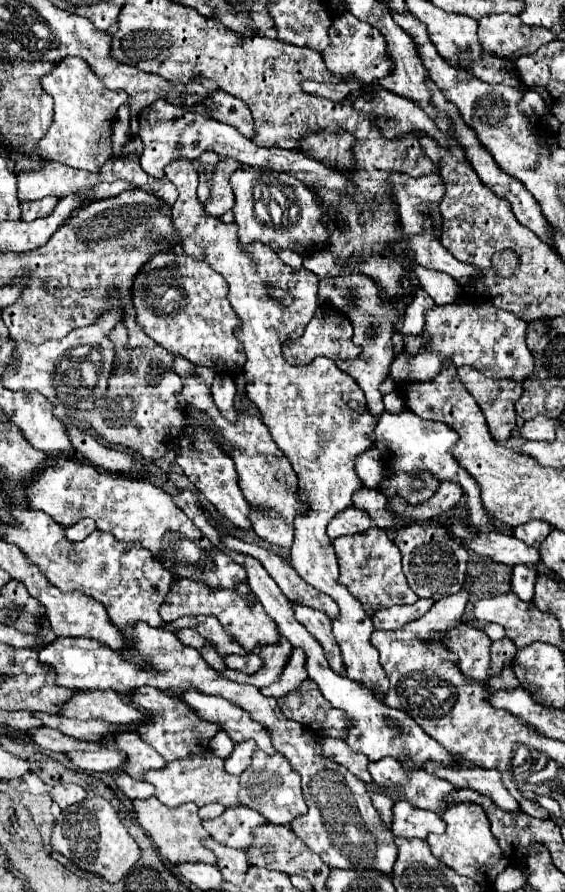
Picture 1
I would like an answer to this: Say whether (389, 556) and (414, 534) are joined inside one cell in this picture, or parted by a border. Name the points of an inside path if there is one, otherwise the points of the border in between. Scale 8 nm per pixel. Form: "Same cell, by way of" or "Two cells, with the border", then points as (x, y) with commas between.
Two cells, with the border (391, 535), (392, 540), (401, 552), (402, 568), (407, 583), (420, 598)

